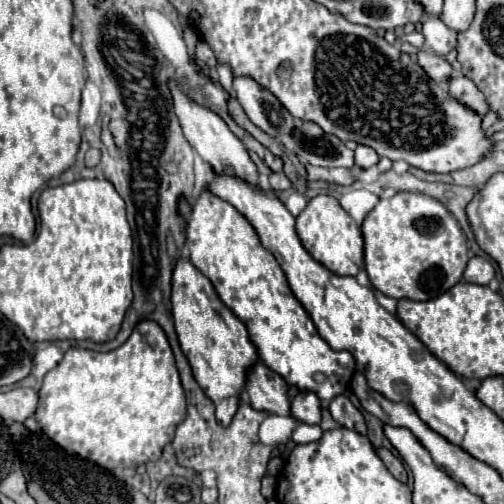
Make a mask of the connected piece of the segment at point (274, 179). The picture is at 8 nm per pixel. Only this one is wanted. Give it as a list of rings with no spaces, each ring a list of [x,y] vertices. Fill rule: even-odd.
[[[273,172],[273,174],[269,176],[269,184],[271,184],[271,188],[273,188],[275,192],[281,192],[281,190],[291,188],[291,180],[289,180],[283,172]]]

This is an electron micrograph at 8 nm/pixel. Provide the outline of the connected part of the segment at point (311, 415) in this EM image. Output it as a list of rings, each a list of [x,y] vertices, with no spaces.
[[[299,392],[291,400],[293,418],[307,422],[307,424],[319,424],[321,422],[321,400],[313,392]]]

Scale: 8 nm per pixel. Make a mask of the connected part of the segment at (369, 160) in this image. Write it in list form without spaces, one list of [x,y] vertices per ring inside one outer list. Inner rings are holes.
[[[357,146],[355,148],[355,164],[359,168],[371,168],[377,164],[377,160],[379,160],[379,156],[373,148],[369,148],[369,146]]]

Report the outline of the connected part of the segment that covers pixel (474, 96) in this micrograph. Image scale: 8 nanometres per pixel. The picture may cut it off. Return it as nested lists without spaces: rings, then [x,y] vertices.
[[[451,76],[447,80],[449,86],[449,94],[461,102],[463,106],[467,106],[469,110],[473,110],[479,116],[485,116],[489,112],[489,106],[485,106],[485,96],[481,94],[481,90],[465,76]]]

